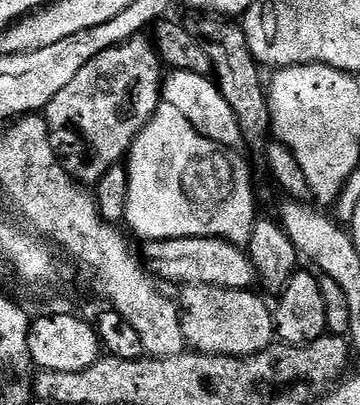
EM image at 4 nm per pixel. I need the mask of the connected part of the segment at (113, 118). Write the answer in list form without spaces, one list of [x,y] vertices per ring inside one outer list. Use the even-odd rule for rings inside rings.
[[[137,35],[123,45],[115,45],[113,49],[102,51],[102,55],[94,55],[94,59],[90,59],[90,63],[86,63],[86,67],[82,67],[82,71],[74,75],[71,83],[62,87],[62,91],[58,91],[58,95],[54,95],[54,99],[50,99],[50,103],[42,111],[49,134],[73,133],[68,154],[63,154],[62,161],[69,174],[85,187],[95,187],[115,165],[127,158],[134,139],[157,116],[156,108],[161,108],[162,62],[155,44],[146,38],[147,36]]]

